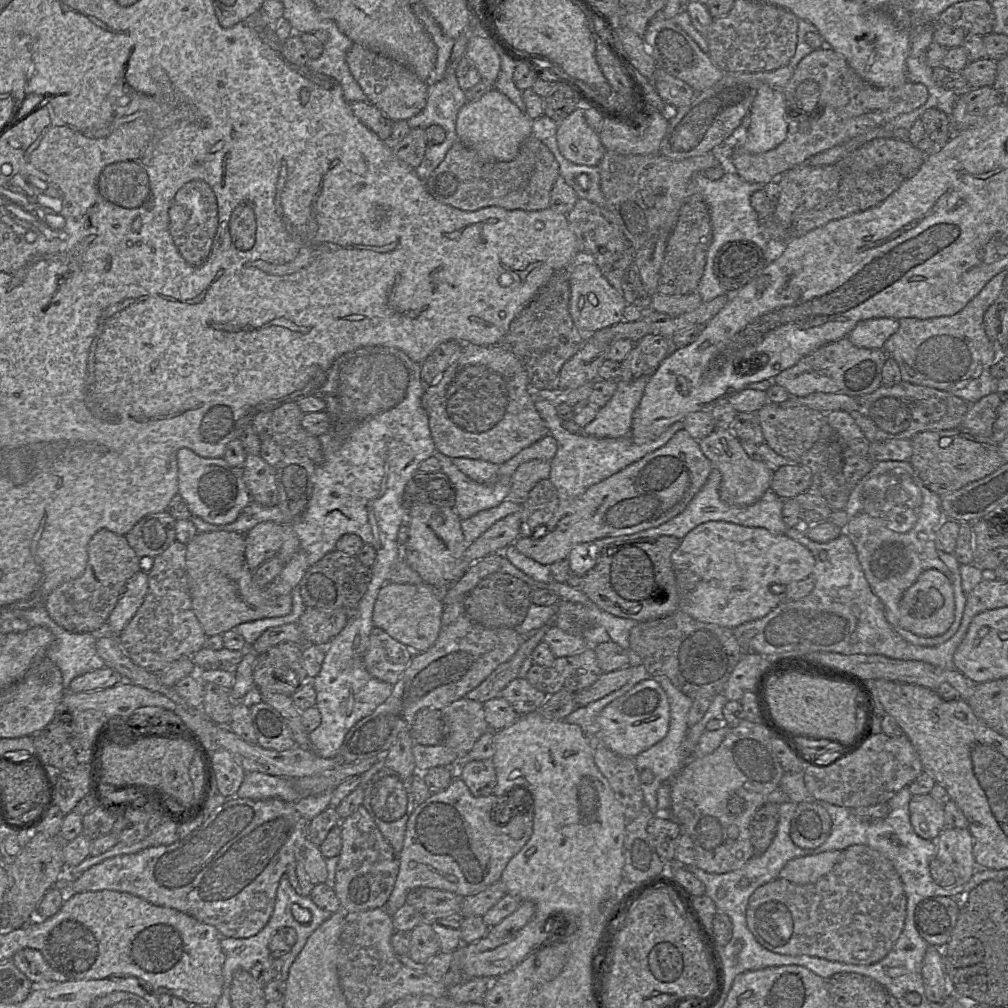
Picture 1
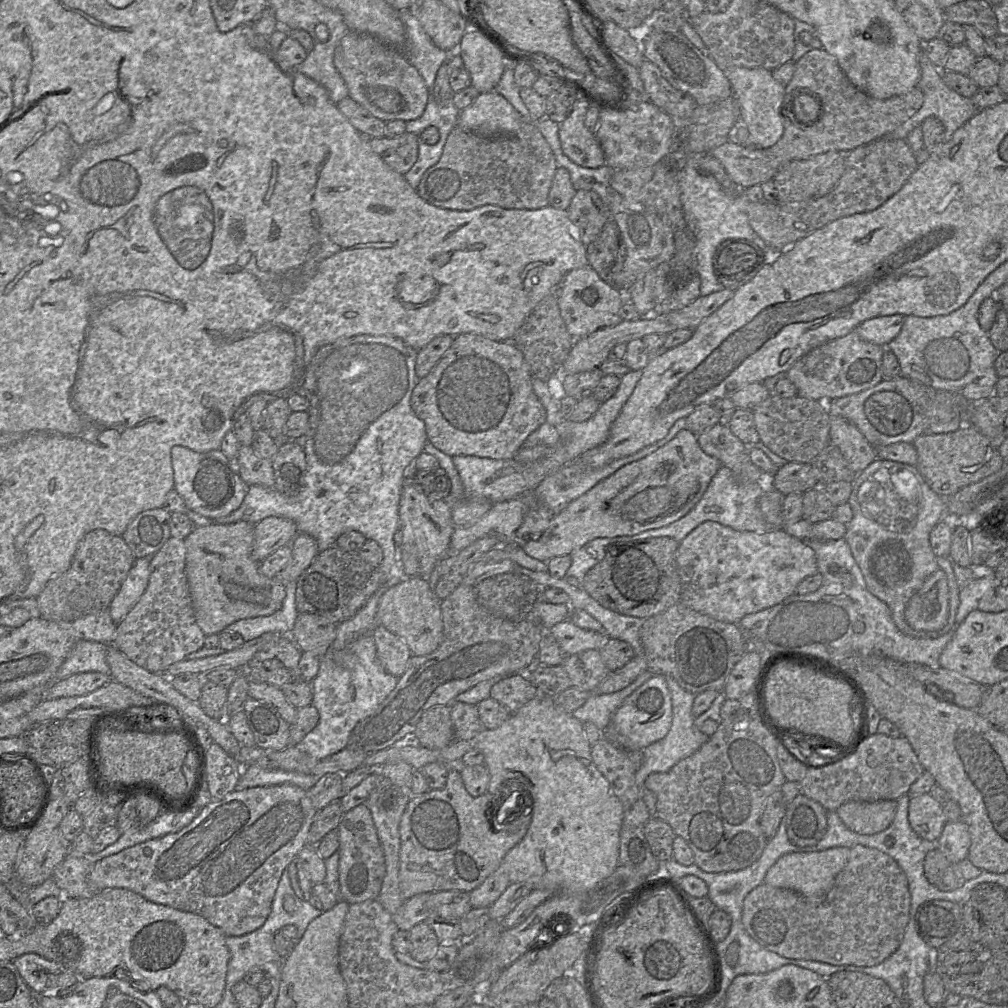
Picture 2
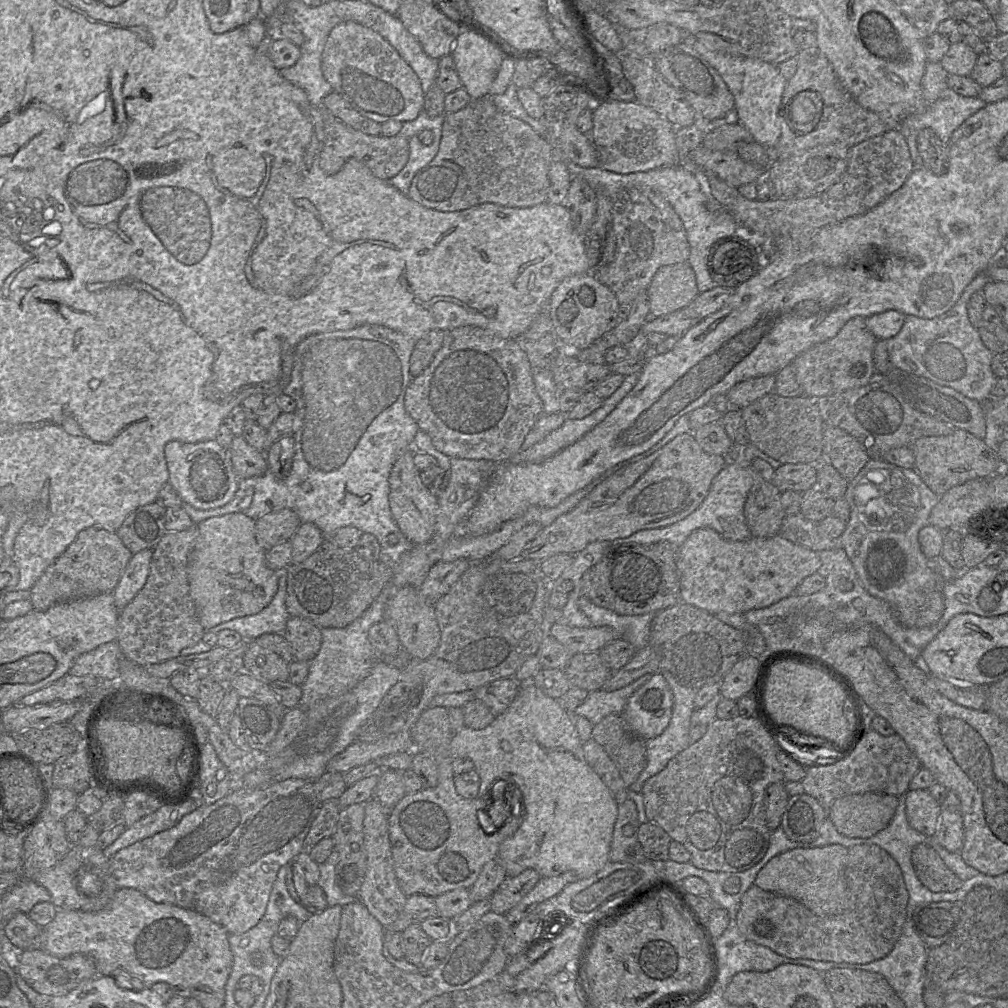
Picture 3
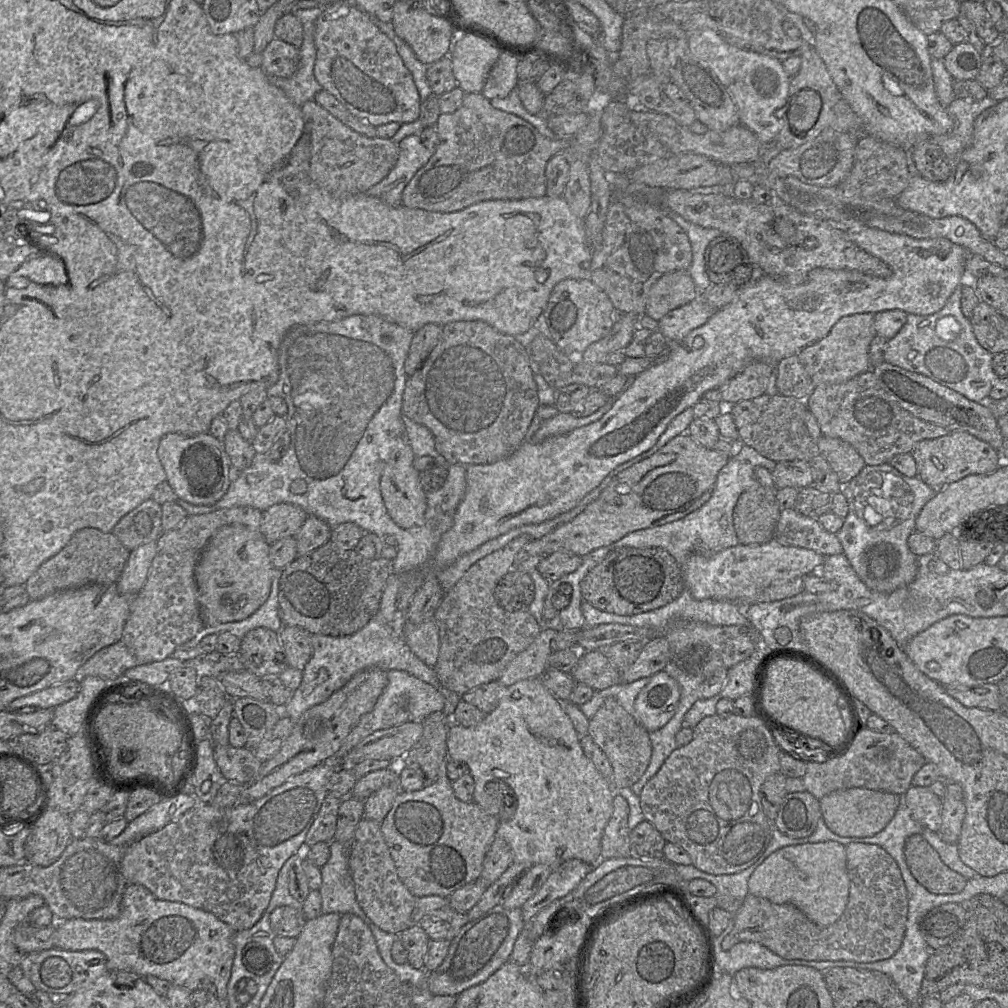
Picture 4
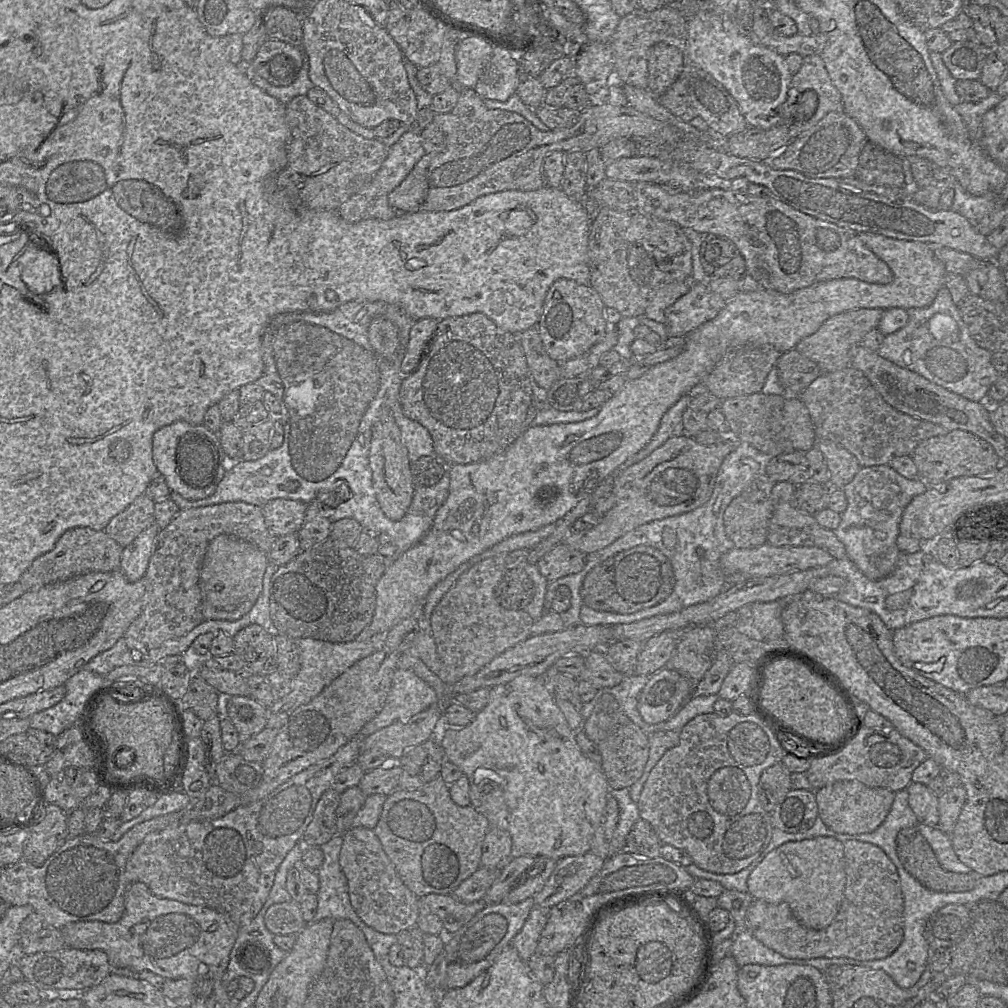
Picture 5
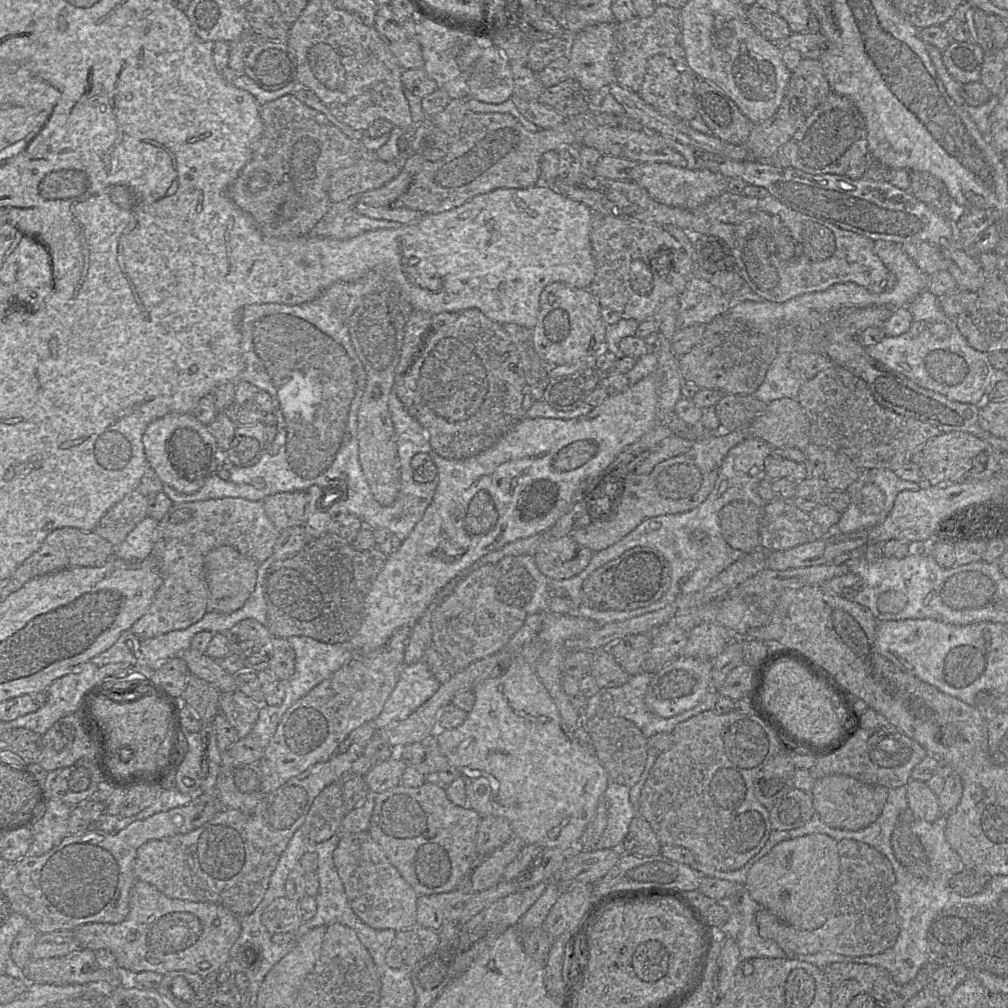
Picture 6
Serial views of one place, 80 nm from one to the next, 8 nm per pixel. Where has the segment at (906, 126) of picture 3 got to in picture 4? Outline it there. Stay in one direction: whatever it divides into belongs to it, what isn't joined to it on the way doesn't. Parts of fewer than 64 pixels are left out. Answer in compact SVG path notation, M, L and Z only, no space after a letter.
M956 97L947 107L954 122L953 130L945 135L929 136L940 146L947 156L951 172L957 166L962 152L972 144L974 122L986 109L995 106L998 101L985 97L980 100L967 100Z

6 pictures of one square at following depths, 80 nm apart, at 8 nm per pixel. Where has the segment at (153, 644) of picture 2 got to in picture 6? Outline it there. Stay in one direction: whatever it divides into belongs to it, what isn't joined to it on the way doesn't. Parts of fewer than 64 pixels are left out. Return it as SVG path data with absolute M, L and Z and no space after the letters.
M225 497L173 503L157 524L152 548L162 583L148 610L130 631L139 638L147 639L196 623L208 612L206 555L217 547L230 546L261 564L272 555L279 535L280 531L268 518L262 501Z

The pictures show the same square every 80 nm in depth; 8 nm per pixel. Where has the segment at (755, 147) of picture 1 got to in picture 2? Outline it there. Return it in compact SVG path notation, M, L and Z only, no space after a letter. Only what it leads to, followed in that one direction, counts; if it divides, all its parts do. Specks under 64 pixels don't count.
M731 67L724 70L731 85L732 95L740 108L740 119L748 128L751 146L769 148L783 135L782 103L785 87L776 81L772 72L763 68L749 69Z

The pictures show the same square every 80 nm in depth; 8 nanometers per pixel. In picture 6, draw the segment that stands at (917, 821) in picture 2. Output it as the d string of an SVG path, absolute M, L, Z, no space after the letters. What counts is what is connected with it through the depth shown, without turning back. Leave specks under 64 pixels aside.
M911 779L907 784L907 799L908 808L913 812L915 819L928 822L940 819L938 796L925 782Z

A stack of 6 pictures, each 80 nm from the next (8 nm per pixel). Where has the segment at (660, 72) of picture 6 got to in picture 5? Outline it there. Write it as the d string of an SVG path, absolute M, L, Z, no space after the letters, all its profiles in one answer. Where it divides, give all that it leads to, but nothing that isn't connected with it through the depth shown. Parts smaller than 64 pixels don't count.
M659 42L648 50L647 61L646 89L658 97L678 79L684 67L684 53L673 45Z

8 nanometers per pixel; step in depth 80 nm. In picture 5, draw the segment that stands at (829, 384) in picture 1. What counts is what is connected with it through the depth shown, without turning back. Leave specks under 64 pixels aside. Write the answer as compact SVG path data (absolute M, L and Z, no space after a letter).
M858 309L834 315L827 319L815 333L799 341L795 350L815 362L821 373L850 368L851 350L861 345L866 334L878 327L884 312L885 310L882 309Z

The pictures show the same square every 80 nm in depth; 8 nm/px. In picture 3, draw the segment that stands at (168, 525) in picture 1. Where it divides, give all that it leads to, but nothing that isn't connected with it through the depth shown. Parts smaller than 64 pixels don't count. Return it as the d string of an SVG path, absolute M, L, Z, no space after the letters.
M156 501L141 506L126 517L115 533L132 554L144 549L153 550L168 532L165 512L166 508Z

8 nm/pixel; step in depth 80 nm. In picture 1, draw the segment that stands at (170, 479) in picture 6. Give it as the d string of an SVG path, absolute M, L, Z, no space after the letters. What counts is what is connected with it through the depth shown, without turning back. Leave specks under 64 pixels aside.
M183 447L177 452L177 468L178 494L183 498L192 515L208 523L230 524L252 501L243 481L242 469L231 467L223 457L205 458Z

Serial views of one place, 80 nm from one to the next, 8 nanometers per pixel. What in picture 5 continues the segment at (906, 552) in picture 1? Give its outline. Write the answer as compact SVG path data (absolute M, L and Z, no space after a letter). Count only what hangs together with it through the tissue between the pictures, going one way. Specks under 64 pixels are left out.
M880 465L861 468L853 480L842 488L848 506L841 515L838 528L833 531L844 545L847 558L870 580L885 578L895 569L900 554L896 541L900 535L899 524L903 511L915 496L924 493L928 487L922 479L909 480L894 471L889 465Z

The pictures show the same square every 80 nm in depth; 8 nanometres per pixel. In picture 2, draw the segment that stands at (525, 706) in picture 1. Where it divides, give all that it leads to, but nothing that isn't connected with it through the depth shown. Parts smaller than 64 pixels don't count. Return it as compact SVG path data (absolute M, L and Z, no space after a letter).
M526 672L501 678L490 690L490 698L505 706L510 713L538 696L537 688L530 682Z

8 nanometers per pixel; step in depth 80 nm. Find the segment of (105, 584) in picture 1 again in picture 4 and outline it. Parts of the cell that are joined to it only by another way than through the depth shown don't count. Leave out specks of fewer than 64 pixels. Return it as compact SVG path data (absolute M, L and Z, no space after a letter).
M82 528L56 555L45 561L26 581L25 590L30 600L41 600L63 590L88 584L116 583L128 561L130 551L112 533L96 528Z

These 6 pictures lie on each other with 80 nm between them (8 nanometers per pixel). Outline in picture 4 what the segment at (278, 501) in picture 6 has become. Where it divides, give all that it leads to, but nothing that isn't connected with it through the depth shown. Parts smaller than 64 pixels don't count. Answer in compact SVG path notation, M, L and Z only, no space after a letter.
M278 503L262 512L260 532L269 544L295 537L308 514L301 507L291 503Z

